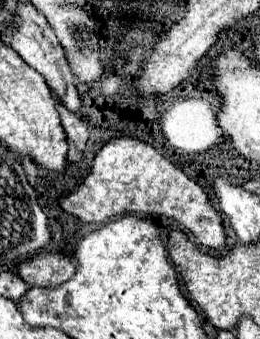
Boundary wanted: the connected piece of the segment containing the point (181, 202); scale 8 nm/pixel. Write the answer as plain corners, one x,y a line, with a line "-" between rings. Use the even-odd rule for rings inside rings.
116,136
100,148
90,176
78,186
78,190
60,200
60,208
86,224
104,224
122,214
142,214
150,218
166,216
190,230
206,248
222,250
226,242
222,216
214,210
204,188
190,180
150,144
128,136

